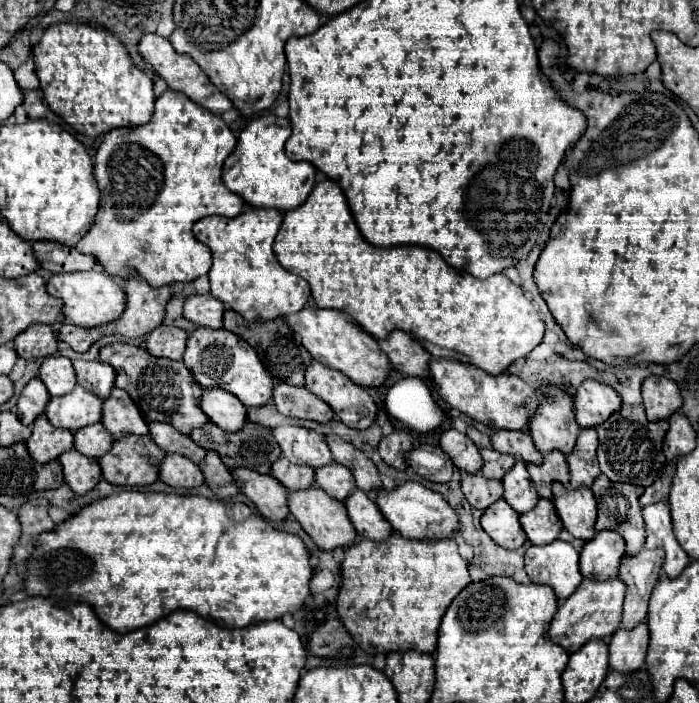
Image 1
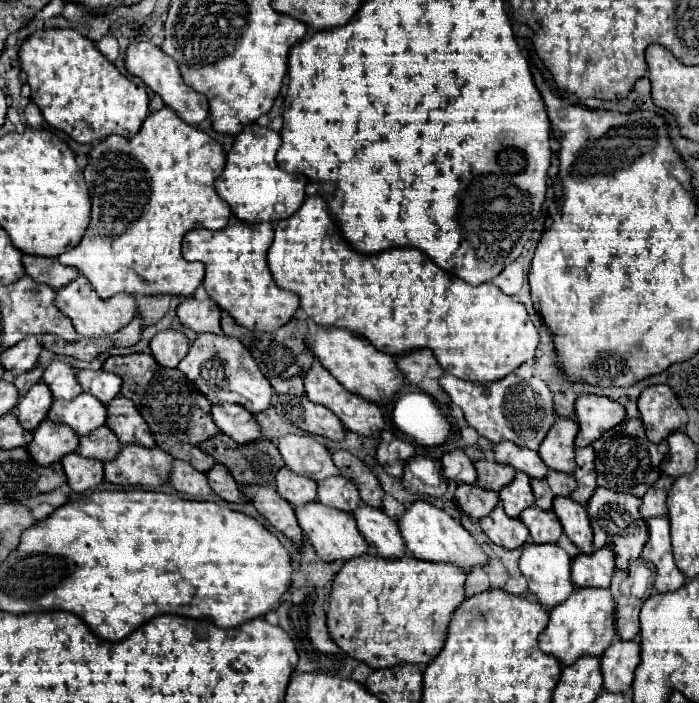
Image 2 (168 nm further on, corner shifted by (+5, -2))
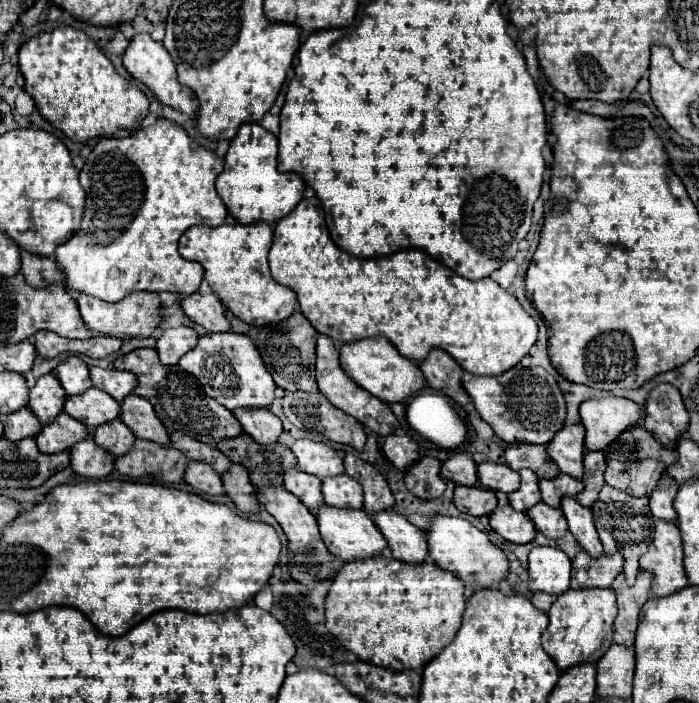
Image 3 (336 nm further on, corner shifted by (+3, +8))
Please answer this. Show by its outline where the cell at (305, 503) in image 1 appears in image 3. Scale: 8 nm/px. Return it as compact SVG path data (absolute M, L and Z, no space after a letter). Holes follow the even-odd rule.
M320 507L316 511L318 525L322 539L330 553L338 559L346 561L360 561L366 557L376 557L386 549L386 541L382 541L382 533L374 529L374 521L370 521L370 515L364 509L336 509L336 507Z

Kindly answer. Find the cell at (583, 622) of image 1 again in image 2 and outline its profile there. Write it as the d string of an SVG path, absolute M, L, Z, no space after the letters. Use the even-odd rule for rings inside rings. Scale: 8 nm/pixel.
M592 587L574 589L564 603L556 605L550 611L550 621L538 637L540 649L548 655L554 655L562 665L570 665L582 655L600 657L608 649L608 645L616 639L614 609L616 609L614 599L608 589L592 589Z

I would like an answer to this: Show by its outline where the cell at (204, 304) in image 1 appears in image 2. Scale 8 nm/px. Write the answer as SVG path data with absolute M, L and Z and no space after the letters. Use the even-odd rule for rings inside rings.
M188 297L178 305L176 315L178 315L180 323L192 331L222 335L220 307L212 299L196 301L194 297Z

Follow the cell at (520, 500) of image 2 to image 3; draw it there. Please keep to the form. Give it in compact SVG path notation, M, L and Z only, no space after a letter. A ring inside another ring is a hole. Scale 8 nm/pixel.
M522 469L520 471L522 475L522 485L518 491L510 493L508 499L510 499L510 505L518 511L528 511L530 507L534 507L536 503L540 503L540 489L538 489L538 477L534 471L530 469Z

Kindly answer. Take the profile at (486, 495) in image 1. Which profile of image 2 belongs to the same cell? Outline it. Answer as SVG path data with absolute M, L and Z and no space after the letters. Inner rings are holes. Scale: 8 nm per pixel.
M458 485L454 495L458 507L472 519L486 517L498 505L498 493L482 489L478 485Z

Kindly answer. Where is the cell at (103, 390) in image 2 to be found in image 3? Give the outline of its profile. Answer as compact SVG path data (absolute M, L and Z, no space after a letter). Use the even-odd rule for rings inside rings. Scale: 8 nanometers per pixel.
M90 367L90 379L92 379L94 387L106 391L116 401L122 401L124 397L128 397L134 391L134 387L138 385L138 379L134 377L134 373L116 371L116 369Z

